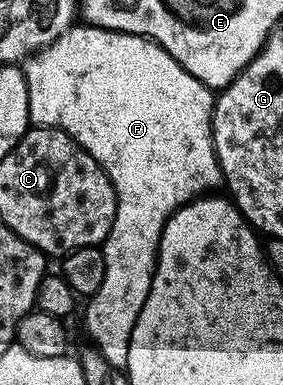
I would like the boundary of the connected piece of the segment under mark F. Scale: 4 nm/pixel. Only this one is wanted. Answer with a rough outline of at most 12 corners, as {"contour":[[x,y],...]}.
{"contour":[[70,26],[30,123],[117,193],[85,330],[124,368],[167,220],[223,182],[214,91],[158,42]]}

